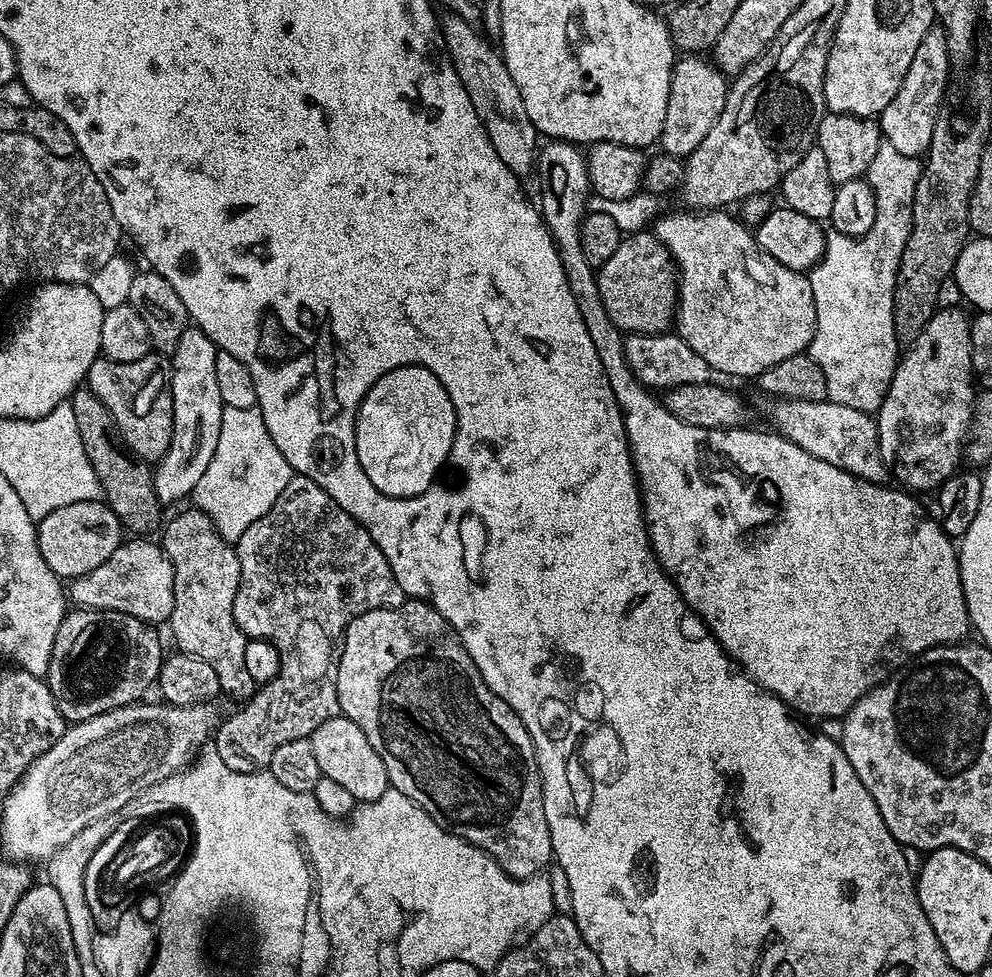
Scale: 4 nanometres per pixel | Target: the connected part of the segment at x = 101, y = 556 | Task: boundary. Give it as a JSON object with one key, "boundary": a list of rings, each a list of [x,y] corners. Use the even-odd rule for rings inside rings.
{"boundary":[[[79,500],[54,510],[45,520],[39,521],[38,535],[42,556],[56,576],[75,578],[98,570],[110,554],[122,543],[122,521],[113,508],[100,500]]]}

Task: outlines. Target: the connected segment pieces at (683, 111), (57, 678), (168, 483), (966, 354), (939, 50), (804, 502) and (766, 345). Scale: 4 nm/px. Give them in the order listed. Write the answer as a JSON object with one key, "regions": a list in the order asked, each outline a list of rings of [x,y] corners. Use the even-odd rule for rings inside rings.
{"regions":[[[[688,54],[677,59],[672,70],[670,82],[670,98],[666,106],[666,122],[662,122],[662,130],[658,141],[663,155],[686,158],[710,134],[710,126],[718,122],[718,114],[722,114],[724,99],[728,97],[730,84],[723,72],[715,63],[708,64],[696,54]]],[[[76,606],[71,610],[65,611],[64,620],[58,626],[58,634],[54,638],[54,650],[52,651],[50,666],[48,667],[48,675],[46,677],[48,681],[48,689],[54,694],[58,710],[64,715],[65,721],[79,722],[81,720],[89,720],[98,714],[106,714],[110,710],[118,710],[119,708],[124,708],[128,704],[135,704],[143,701],[145,699],[144,691],[146,691],[151,684],[153,687],[153,685],[157,683],[160,674],[160,666],[166,656],[166,652],[163,652],[163,650],[160,649],[160,636],[156,632],[159,631],[157,631],[153,625],[148,624],[144,620],[139,620],[130,614],[126,614],[125,612],[119,612],[118,610]]],[[[190,326],[185,332],[178,338],[176,347],[171,349],[170,359],[172,362],[172,444],[168,448],[168,452],[164,456],[163,460],[159,461],[155,465],[154,475],[156,477],[156,492],[159,494],[161,505],[168,506],[175,500],[180,500],[187,497],[193,490],[194,486],[198,482],[198,478],[202,478],[202,474],[206,474],[206,466],[210,466],[210,458],[214,458],[214,450],[218,446],[218,434],[220,433],[220,427],[222,426],[222,414],[226,407],[222,394],[218,390],[218,370],[216,369],[216,343],[209,338],[200,328]]],[[[963,307],[941,308],[933,314],[922,334],[918,334],[918,338],[910,345],[909,352],[912,353],[908,356],[908,364],[897,363],[888,387],[888,396],[878,413],[880,447],[885,461],[890,465],[894,476],[905,484],[903,487],[917,493],[924,492],[927,488],[939,489],[957,471],[956,463],[962,460],[962,445],[972,422],[972,320],[964,311]]],[[[933,26],[926,34],[926,38],[922,38],[918,51],[914,53],[910,70],[906,70],[906,78],[902,78],[898,94],[878,117],[883,139],[890,146],[894,146],[898,154],[920,158],[927,153],[930,138],[934,134],[936,115],[942,111],[942,105],[945,103],[944,91],[948,88],[948,67],[950,61],[946,34],[943,28]]],[[[548,142],[548,144],[539,149],[538,152],[538,172],[540,168],[540,200],[538,199],[538,207],[540,209],[540,215],[544,218],[544,224],[547,226],[548,231],[552,233],[552,241],[556,243],[556,249],[558,254],[562,258],[562,266],[566,270],[566,282],[570,282],[570,290],[574,294],[574,298],[578,302],[578,310],[582,314],[582,318],[586,322],[586,332],[590,334],[590,342],[594,342],[594,346],[598,350],[598,358],[602,362],[604,367],[604,373],[608,375],[608,381],[610,386],[614,390],[614,398],[618,402],[620,407],[620,412],[624,416],[624,429],[628,435],[628,447],[632,454],[632,463],[634,465],[634,471],[638,481],[638,487],[642,493],[642,504],[644,507],[644,522],[648,530],[648,538],[652,545],[652,550],[656,554],[656,559],[659,560],[661,568],[664,569],[664,573],[672,579],[672,583],[675,584],[678,591],[680,591],[680,596],[688,604],[688,607],[692,609],[693,612],[699,616],[700,620],[709,632],[711,632],[714,639],[720,643],[720,647],[728,653],[728,659],[735,662],[746,675],[755,684],[761,684],[767,692],[772,692],[777,698],[782,701],[782,703],[788,705],[789,709],[793,713],[801,714],[800,712],[805,712],[808,716],[837,716],[837,718],[843,717],[853,706],[855,706],[863,696],[865,696],[871,688],[875,688],[877,684],[881,684],[883,680],[888,679],[897,668],[908,663],[909,660],[914,656],[919,656],[920,653],[924,652],[928,648],[937,648],[940,644],[955,644],[957,642],[963,641],[964,636],[967,632],[970,632],[970,621],[968,618],[968,607],[964,601],[964,591],[962,590],[962,578],[960,577],[960,561],[958,559],[958,548],[954,543],[953,537],[948,536],[944,533],[944,529],[940,527],[939,519],[930,517],[924,513],[924,508],[915,500],[917,497],[912,494],[907,494],[905,491],[899,490],[900,492],[895,492],[894,489],[888,488],[884,484],[872,484],[869,480],[857,480],[855,476],[849,474],[846,470],[842,470],[838,466],[834,466],[830,462],[826,462],[822,458],[814,458],[810,454],[806,454],[806,450],[802,450],[798,446],[794,446],[794,442],[785,440],[783,436],[777,434],[775,431],[769,430],[769,432],[751,432],[751,427],[741,426],[738,428],[703,428],[702,426],[690,426],[686,422],[682,422],[678,418],[674,418],[674,414],[670,414],[670,410],[666,410],[663,403],[659,399],[656,400],[651,391],[645,385],[641,384],[640,379],[635,376],[632,371],[628,369],[628,363],[624,357],[624,337],[625,333],[620,330],[618,325],[615,325],[611,321],[610,314],[607,313],[606,306],[603,305],[602,295],[599,294],[599,282],[597,280],[597,273],[594,271],[594,265],[588,261],[586,254],[582,250],[582,242],[580,241],[580,222],[584,219],[586,215],[586,209],[588,206],[588,198],[590,195],[590,189],[588,186],[588,161],[586,159],[585,153],[581,151],[579,147],[575,144],[570,144],[567,142]]],[[[704,210],[699,214],[688,214],[692,216],[665,216],[661,215],[655,221],[654,233],[663,243],[667,245],[672,257],[678,265],[679,273],[679,305],[678,305],[678,335],[706,362],[712,367],[713,373],[725,372],[728,376],[752,376],[759,378],[770,366],[778,366],[778,362],[786,362],[786,358],[799,356],[809,351],[812,339],[816,333],[816,302],[808,276],[803,272],[795,272],[793,268],[782,266],[770,255],[765,248],[761,248],[755,235],[735,215],[727,216],[724,210]]]]}

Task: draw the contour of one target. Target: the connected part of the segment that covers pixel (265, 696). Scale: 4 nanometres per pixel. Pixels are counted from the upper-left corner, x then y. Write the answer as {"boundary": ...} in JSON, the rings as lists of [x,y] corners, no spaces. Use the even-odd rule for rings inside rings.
{"boundary":[[[293,475],[291,482],[288,483],[288,489],[278,498],[278,502],[274,502],[274,506],[270,506],[270,510],[266,510],[266,514],[262,514],[262,518],[258,518],[258,522],[246,526],[246,530],[240,535],[239,540],[235,541],[234,547],[236,557],[240,563],[240,585],[234,594],[234,610],[232,611],[234,622],[244,631],[244,635],[249,638],[267,638],[271,640],[272,645],[280,655],[280,669],[269,684],[259,685],[255,694],[249,700],[243,701],[237,707],[240,709],[229,720],[222,721],[217,732],[215,729],[214,740],[216,736],[216,744],[214,744],[214,750],[222,758],[224,767],[229,768],[233,774],[256,774],[267,769],[270,758],[274,758],[274,750],[278,750],[278,746],[282,746],[285,742],[309,739],[312,732],[322,722],[341,715],[336,679],[338,678],[338,662],[340,661],[344,631],[347,630],[348,623],[354,617],[361,616],[363,612],[369,612],[375,608],[385,606],[396,608],[398,605],[405,603],[406,597],[402,586],[398,586],[398,582],[390,570],[387,558],[384,557],[382,550],[374,542],[374,538],[369,534],[368,529],[363,528],[353,516],[346,514],[346,510],[342,510],[342,506],[338,506],[338,502],[334,502],[334,498],[330,498],[330,494],[323,492],[318,486],[318,482],[314,482],[308,476]]]}

